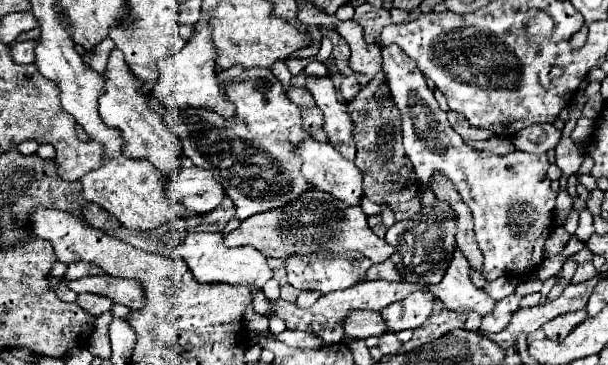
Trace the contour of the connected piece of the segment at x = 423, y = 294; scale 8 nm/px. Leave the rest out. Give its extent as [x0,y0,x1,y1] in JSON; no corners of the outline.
[382,290,434,332]

